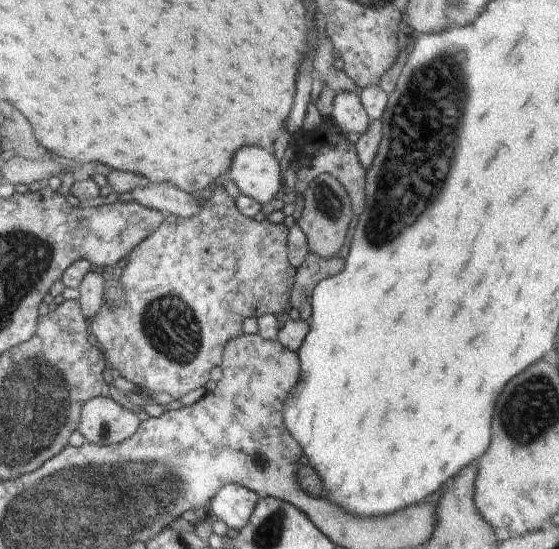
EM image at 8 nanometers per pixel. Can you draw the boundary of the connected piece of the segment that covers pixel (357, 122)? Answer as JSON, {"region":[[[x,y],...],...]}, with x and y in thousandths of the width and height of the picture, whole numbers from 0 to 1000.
{"region":[[[608,168],[596,184],[592,215],[614,240],[653,244],[662,228],[662,215],[637,168]]]}

